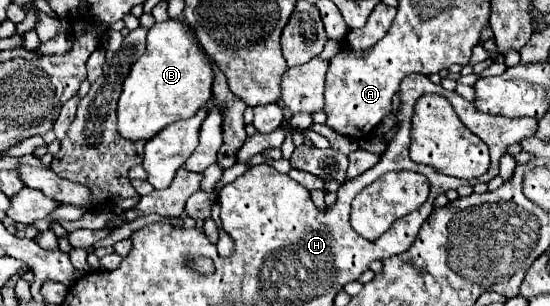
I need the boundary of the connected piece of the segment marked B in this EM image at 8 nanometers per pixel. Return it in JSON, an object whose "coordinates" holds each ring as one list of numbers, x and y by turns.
{"coordinates":[[170,19,166,23,156,23,148,31,146,53,132,65,128,77,124,79,122,95,118,99,118,133,128,141,140,141,140,139,150,141,166,125,180,119,188,119,200,107,208,105,208,97,212,97,212,61,198,47,192,29,184,29,184,25,176,19]]}

